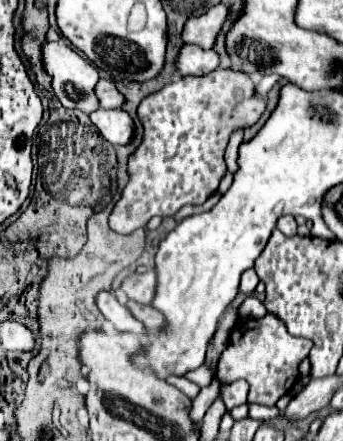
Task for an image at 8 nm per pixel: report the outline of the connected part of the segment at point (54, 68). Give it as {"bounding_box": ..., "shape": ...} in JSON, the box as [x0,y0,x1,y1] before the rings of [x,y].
{"bounding_box":[40,41,100,113],"shape":[[[44,41],[40,45],[40,59],[42,59],[42,67],[46,75],[52,79],[52,91],[64,107],[72,107],[72,109],[78,107],[84,113],[92,113],[100,107],[94,95],[94,85],[98,81],[98,69],[86,59],[82,59],[70,45],[62,41]]]}

